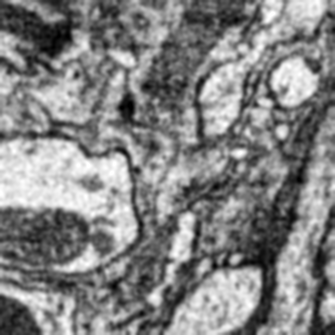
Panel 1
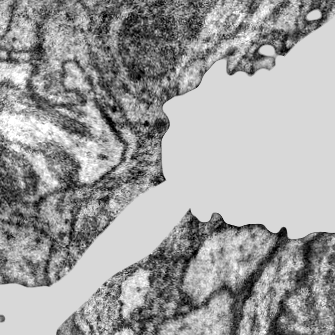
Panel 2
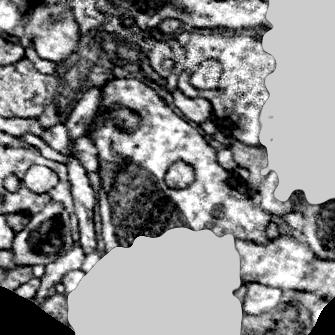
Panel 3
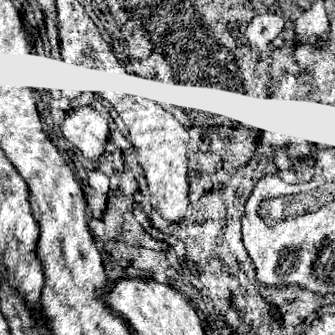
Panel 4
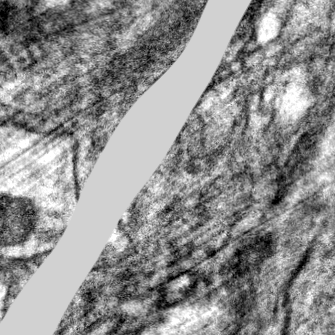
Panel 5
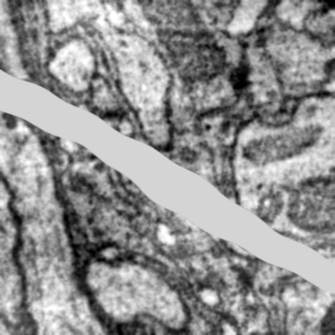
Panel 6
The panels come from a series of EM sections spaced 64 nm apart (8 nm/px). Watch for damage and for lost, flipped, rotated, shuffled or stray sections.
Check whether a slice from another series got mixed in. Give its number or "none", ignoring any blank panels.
3

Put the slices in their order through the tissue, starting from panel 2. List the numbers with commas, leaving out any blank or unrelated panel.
2, 4, 6, 1, 5

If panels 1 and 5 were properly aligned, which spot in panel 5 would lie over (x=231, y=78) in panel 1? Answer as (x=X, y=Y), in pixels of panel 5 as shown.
(x=224, y=98)

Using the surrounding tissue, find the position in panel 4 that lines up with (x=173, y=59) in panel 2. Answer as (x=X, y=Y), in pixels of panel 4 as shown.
(x=193, y=121)

